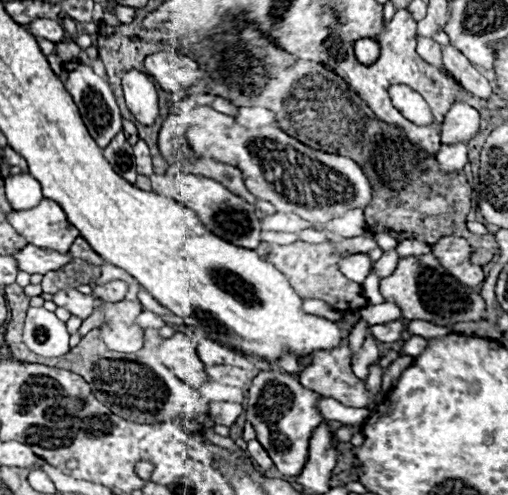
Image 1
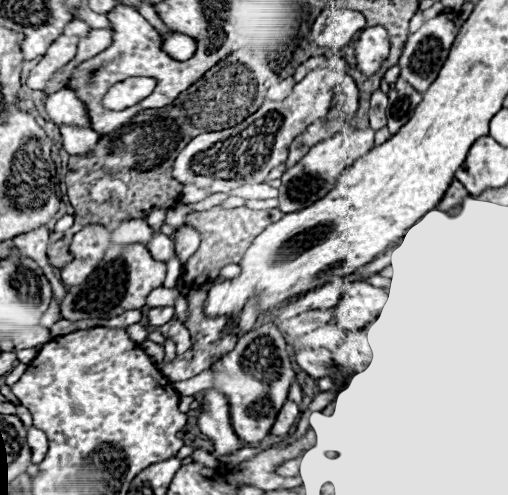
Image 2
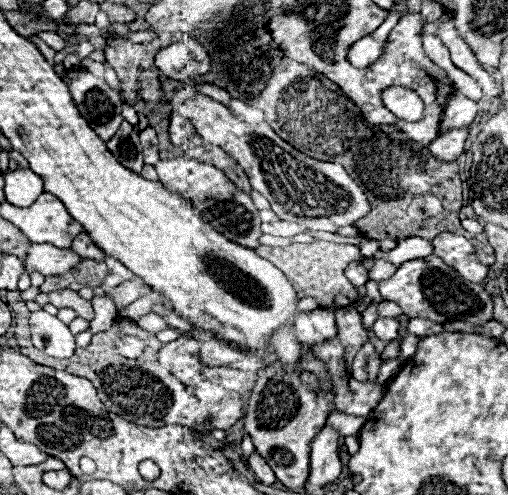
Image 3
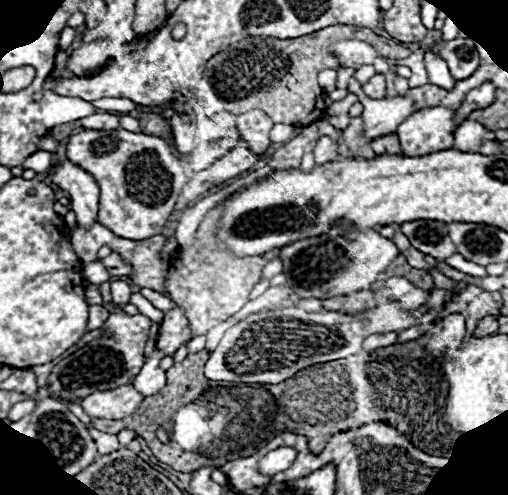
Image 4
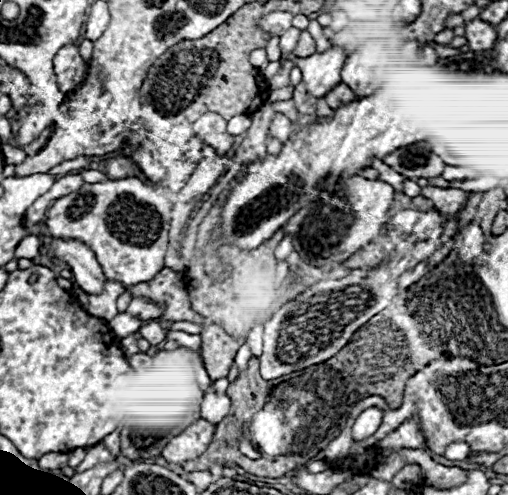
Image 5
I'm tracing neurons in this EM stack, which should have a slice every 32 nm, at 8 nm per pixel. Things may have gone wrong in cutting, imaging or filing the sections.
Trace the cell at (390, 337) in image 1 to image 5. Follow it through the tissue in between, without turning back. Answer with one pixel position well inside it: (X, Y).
(152, 331)

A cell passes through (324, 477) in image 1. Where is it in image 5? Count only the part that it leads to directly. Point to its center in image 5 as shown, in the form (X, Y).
(86, 270)

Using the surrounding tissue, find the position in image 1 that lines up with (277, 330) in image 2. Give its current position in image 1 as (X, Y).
(256, 376)

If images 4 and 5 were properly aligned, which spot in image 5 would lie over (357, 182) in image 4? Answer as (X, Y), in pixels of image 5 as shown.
(326, 140)

